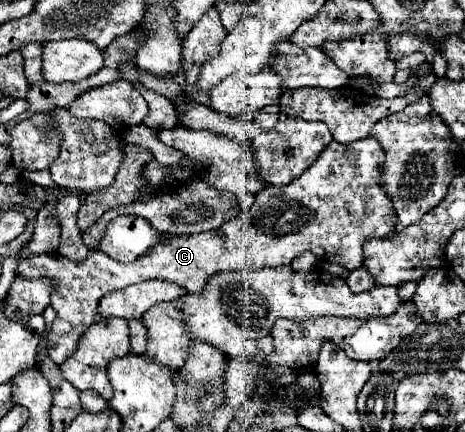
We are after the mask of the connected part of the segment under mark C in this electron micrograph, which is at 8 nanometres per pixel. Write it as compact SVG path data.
M368 136L364 140L356 140L354 144L340 144L332 140L324 152L320 152L318 160L304 170L302 176L292 180L292 184L286 184L284 188L272 188L266 186L262 192L256 194L256 202L248 212L240 212L236 218L224 222L220 228L204 232L204 234L192 234L192 236L170 236L162 244L156 244L154 250L140 256L138 260L130 264L122 264L112 260L100 250L90 250L88 258L82 264L74 264L64 256L50 256L50 254L38 254L20 260L16 274L22 278L40 278L48 276L56 280L56 290L52 294L52 308L56 310L56 320L48 332L48 354L56 364L62 364L76 352L76 342L80 342L80 336L100 320L106 320L98 312L98 302L108 292L126 288L130 284L136 284L140 280L148 278L162 278L172 280L184 286L190 294L204 292L204 286L208 284L208 278L212 278L218 272L228 270L240 270L240 272L256 272L262 268L280 268L288 266L298 254L310 250L318 258L326 262L338 262L340 266L354 270L362 266L362 242L366 238L382 238L396 230L398 220L396 212L392 212L392 200L388 200L388 194L384 188L380 188L379 179L382 175L382 164L385 160L384 150L380 142L374 136Z

